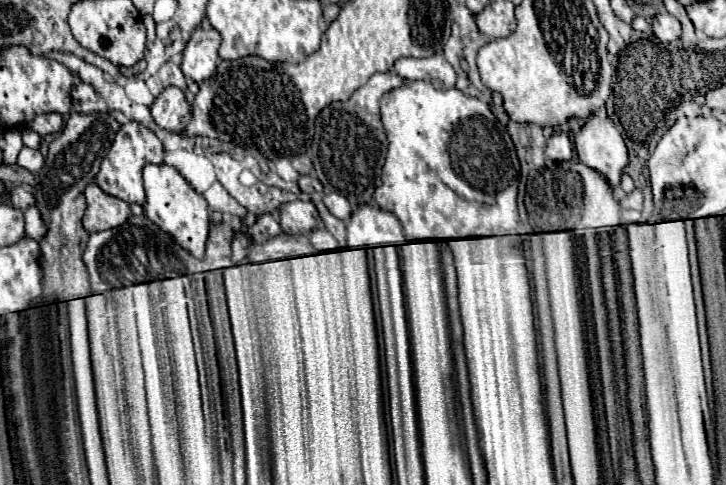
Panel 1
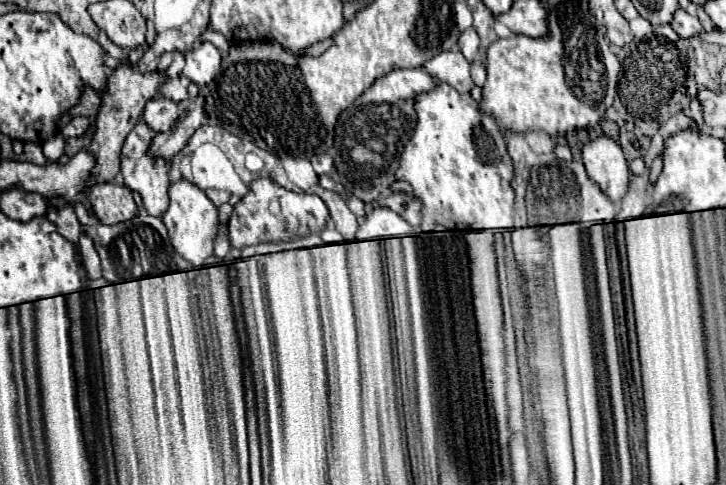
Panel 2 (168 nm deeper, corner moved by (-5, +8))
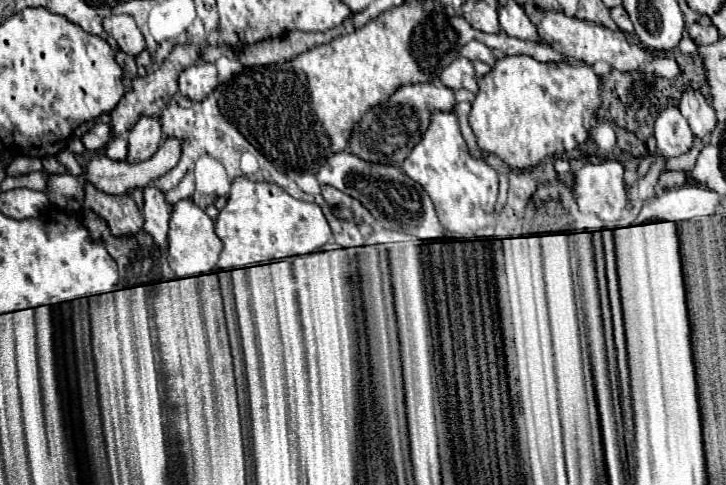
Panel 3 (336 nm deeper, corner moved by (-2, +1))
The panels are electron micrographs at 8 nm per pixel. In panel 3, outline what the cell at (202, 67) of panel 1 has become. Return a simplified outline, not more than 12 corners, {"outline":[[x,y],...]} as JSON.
{"outline":[[212,63],[192,65],[178,79],[180,93],[202,101],[218,85]]}

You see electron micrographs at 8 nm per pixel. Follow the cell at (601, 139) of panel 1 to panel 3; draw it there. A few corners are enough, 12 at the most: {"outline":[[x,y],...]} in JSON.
{"outline":[[584,165],[574,177],[582,213],[618,221],[626,209],[624,167]]}

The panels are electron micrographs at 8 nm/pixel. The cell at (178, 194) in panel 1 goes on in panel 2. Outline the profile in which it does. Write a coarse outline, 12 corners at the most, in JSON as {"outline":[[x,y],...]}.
{"outline":[[189,180],[169,186],[161,218],[195,268],[213,254],[215,204]]}

